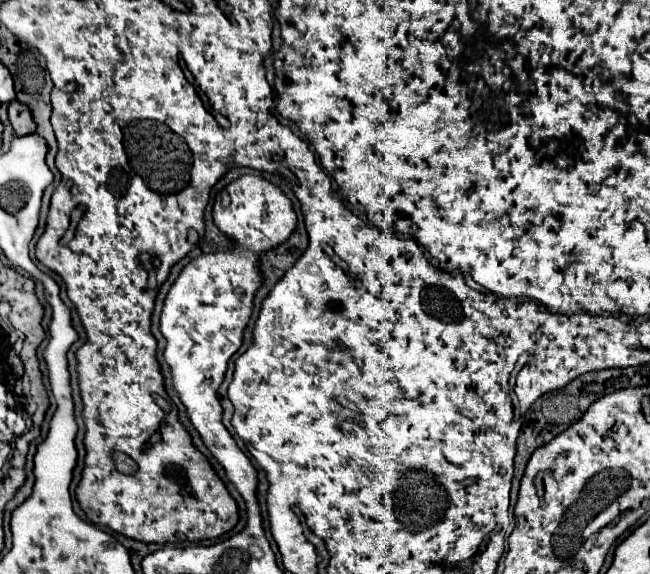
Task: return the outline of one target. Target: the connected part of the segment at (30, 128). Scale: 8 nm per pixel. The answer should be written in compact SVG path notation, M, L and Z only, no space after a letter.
M16 99L10 101L10 105L8 105L8 117L10 117L10 123L12 123L16 135L30 135L36 131L36 123L32 119L30 109Z

